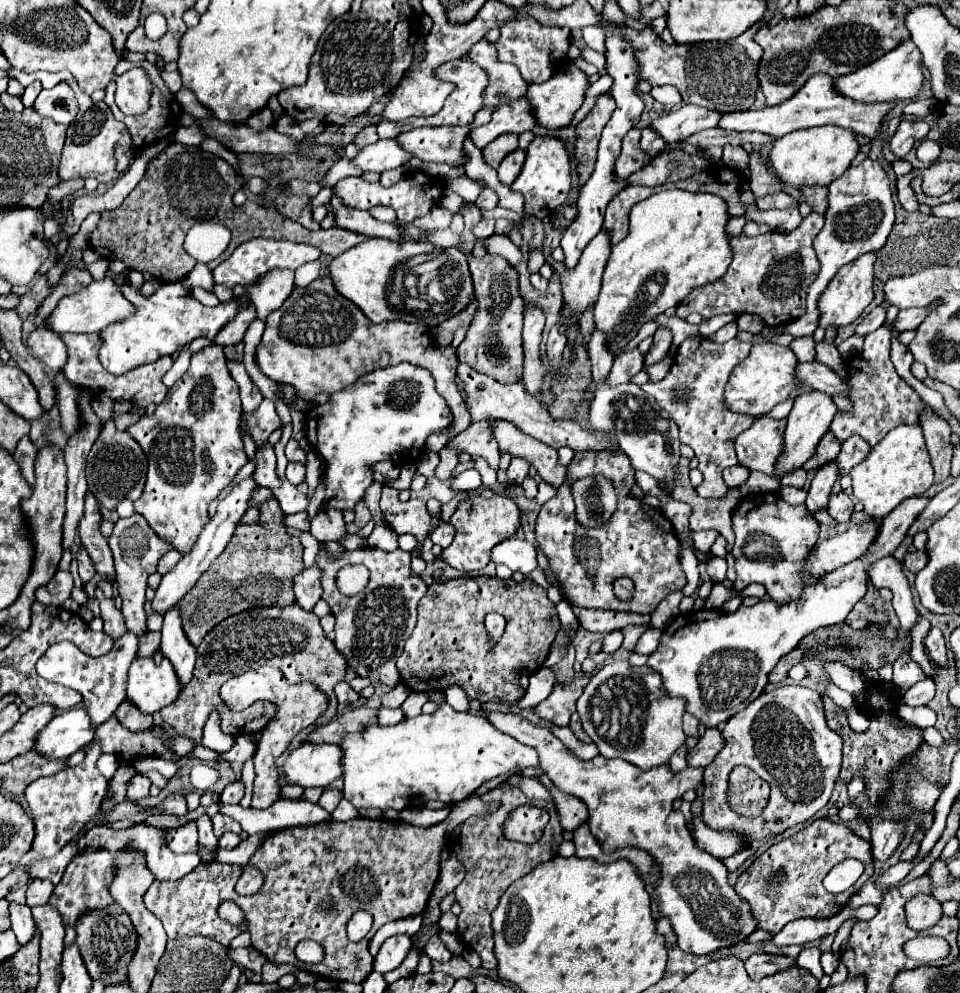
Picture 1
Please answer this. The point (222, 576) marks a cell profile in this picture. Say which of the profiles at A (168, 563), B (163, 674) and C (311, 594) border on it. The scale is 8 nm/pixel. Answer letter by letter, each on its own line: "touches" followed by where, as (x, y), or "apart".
A: apart
B: apart
C: touches (292, 583)

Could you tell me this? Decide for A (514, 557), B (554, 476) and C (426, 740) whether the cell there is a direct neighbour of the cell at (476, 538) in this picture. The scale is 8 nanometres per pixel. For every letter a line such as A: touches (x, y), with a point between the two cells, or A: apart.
A: touches (497, 544)
B: apart
C: apart

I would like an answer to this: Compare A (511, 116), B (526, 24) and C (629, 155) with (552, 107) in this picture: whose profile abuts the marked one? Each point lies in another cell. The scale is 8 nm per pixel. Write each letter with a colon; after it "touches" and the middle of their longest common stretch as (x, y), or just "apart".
A: touches (530, 108)
B: touches (549, 78)
C: apart

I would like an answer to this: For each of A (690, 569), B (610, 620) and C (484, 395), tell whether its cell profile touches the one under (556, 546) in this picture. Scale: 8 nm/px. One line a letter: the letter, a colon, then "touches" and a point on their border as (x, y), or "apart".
A: touches (682, 567)
B: touches (609, 609)
C: touches (597, 452)

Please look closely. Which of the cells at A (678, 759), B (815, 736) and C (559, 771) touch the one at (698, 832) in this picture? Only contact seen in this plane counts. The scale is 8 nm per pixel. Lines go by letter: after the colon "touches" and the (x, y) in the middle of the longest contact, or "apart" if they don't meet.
A: apart
B: touches (725, 829)
C: touches (701, 848)

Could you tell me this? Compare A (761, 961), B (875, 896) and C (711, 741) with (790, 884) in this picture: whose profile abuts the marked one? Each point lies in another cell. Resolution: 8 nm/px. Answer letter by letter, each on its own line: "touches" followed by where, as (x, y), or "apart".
A: apart
B: touches (854, 892)
C: apart

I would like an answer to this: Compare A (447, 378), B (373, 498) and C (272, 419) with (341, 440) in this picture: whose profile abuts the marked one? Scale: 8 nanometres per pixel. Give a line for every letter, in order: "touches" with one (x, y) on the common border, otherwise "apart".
A: touches (434, 388)
B: touches (366, 489)
C: apart

